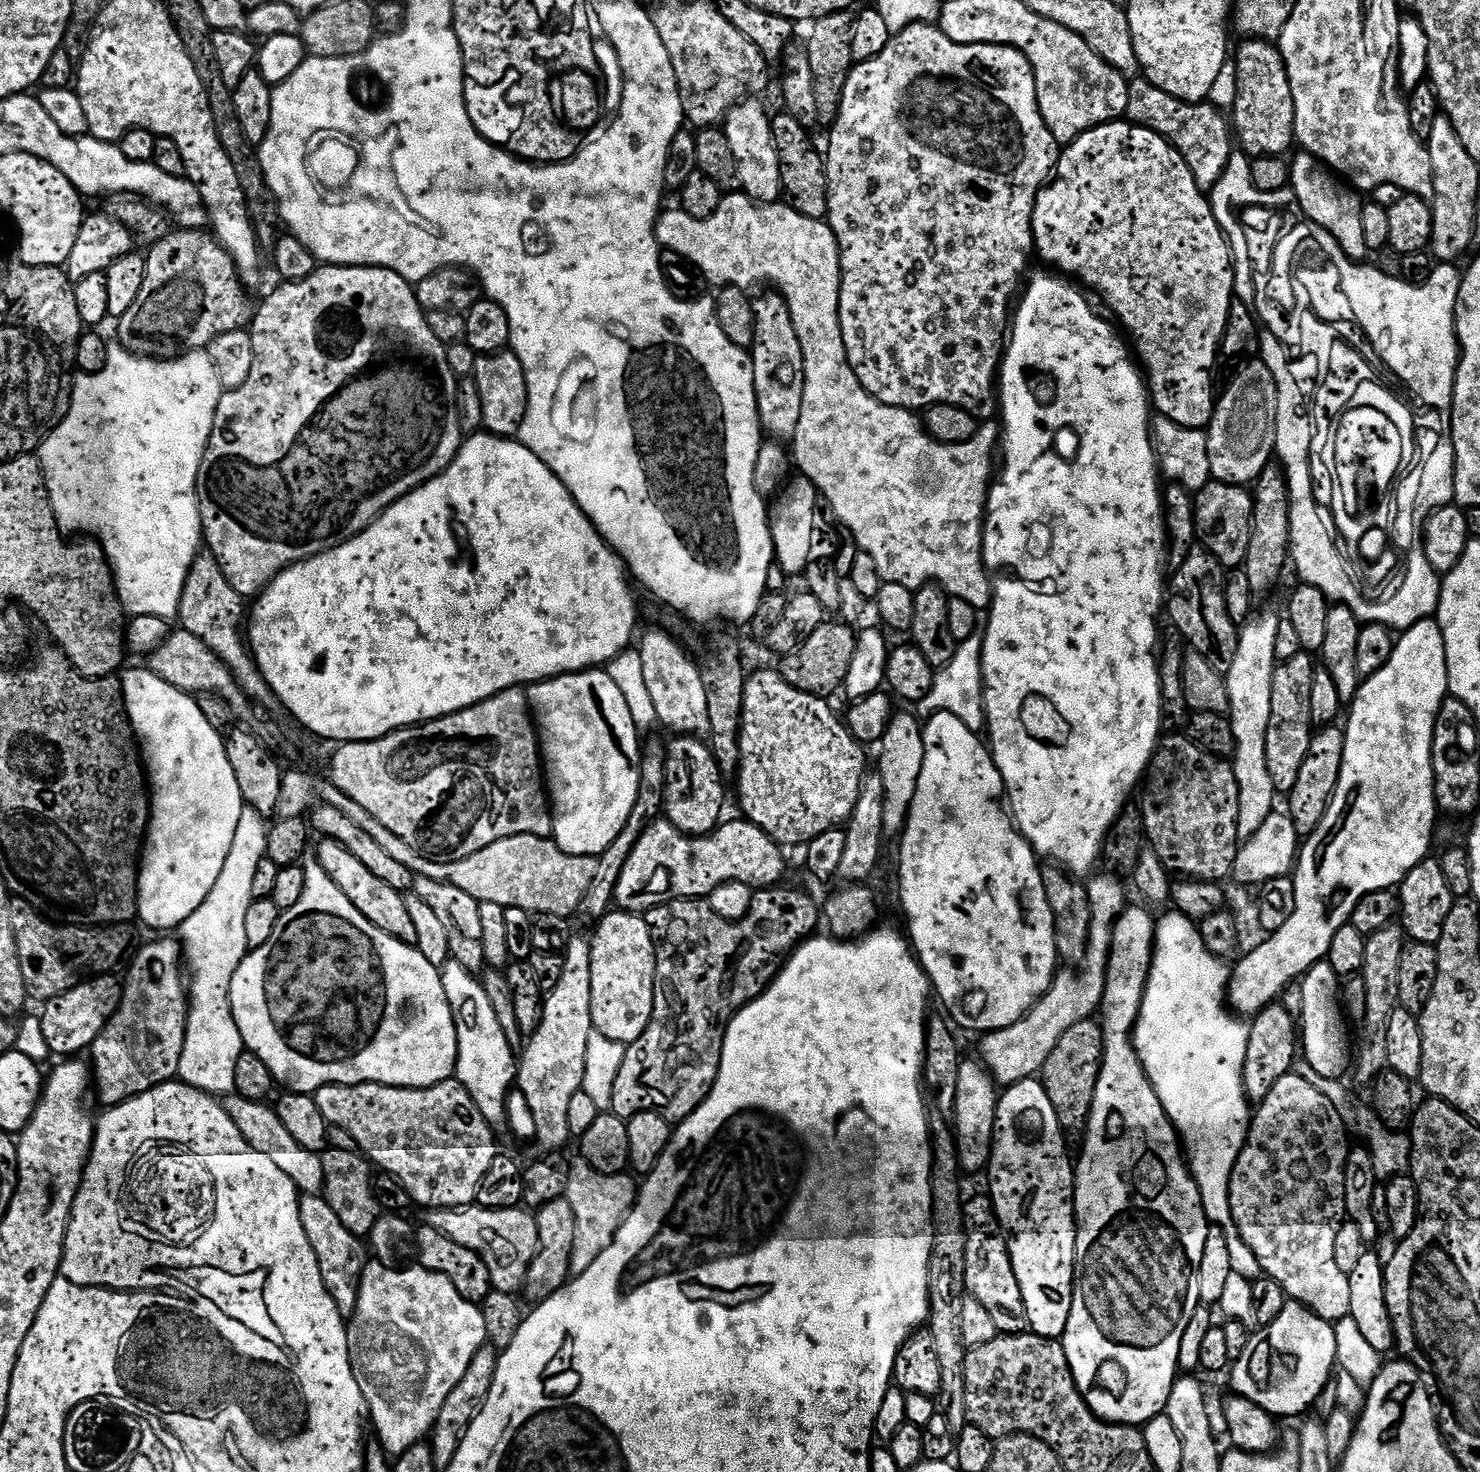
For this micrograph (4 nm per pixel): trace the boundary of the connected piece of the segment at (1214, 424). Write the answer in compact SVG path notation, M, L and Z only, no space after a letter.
M1256 358L1249 364L1244 364L1236 372L1236 377L1228 384L1228 389L1223 393L1219 393L1216 409L1212 415L1212 420L1208 423L1206 429L1208 434L1208 445L1210 446L1210 470L1212 471L1213 481L1221 484L1238 484L1241 486L1255 485L1257 478L1262 474L1262 470L1266 470L1268 464L1273 463L1274 453L1276 450L1276 411L1278 410L1278 390L1276 389L1276 383L1274 382L1274 374L1270 374L1270 366L1266 366L1263 359Z

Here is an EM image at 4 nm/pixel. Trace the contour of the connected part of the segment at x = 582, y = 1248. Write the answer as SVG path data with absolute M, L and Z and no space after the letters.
M583 1158L571 1161L566 1199L570 1210L574 1212L574 1244L570 1254L570 1269L573 1273L585 1272L598 1258L598 1254L612 1244L622 1222L636 1203L637 1191L637 1181L631 1175L602 1174L590 1167Z

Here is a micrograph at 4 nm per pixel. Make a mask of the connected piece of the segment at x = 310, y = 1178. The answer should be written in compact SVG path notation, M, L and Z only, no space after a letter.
M235 1094L229 1095L223 1105L226 1114L234 1120L234 1126L242 1130L242 1138L246 1138L248 1145L258 1150L258 1154L266 1154L266 1158L270 1158L270 1162L274 1162L274 1166L278 1166L278 1170L282 1170L282 1174L286 1174L286 1178L294 1182L297 1192L305 1196L318 1196L323 1193L324 1175L320 1156L310 1150L302 1150L302 1146L294 1142L294 1137L287 1132L286 1126L282 1126L275 1107Z

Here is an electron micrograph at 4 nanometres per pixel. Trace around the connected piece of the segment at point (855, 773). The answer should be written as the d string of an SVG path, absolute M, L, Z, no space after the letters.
M776 670L753 676L751 673L744 681L738 769L741 813L781 846L806 843L826 830L841 827L858 802L866 775L865 749L848 731L845 721L832 713L828 703L827 699L790 686Z

